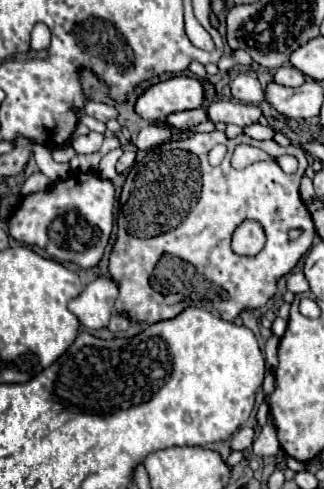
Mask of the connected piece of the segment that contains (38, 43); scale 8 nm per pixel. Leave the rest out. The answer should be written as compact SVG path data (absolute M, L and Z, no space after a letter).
M36 24L32 30L32 50L46 50L50 46L50 30L44 24Z

